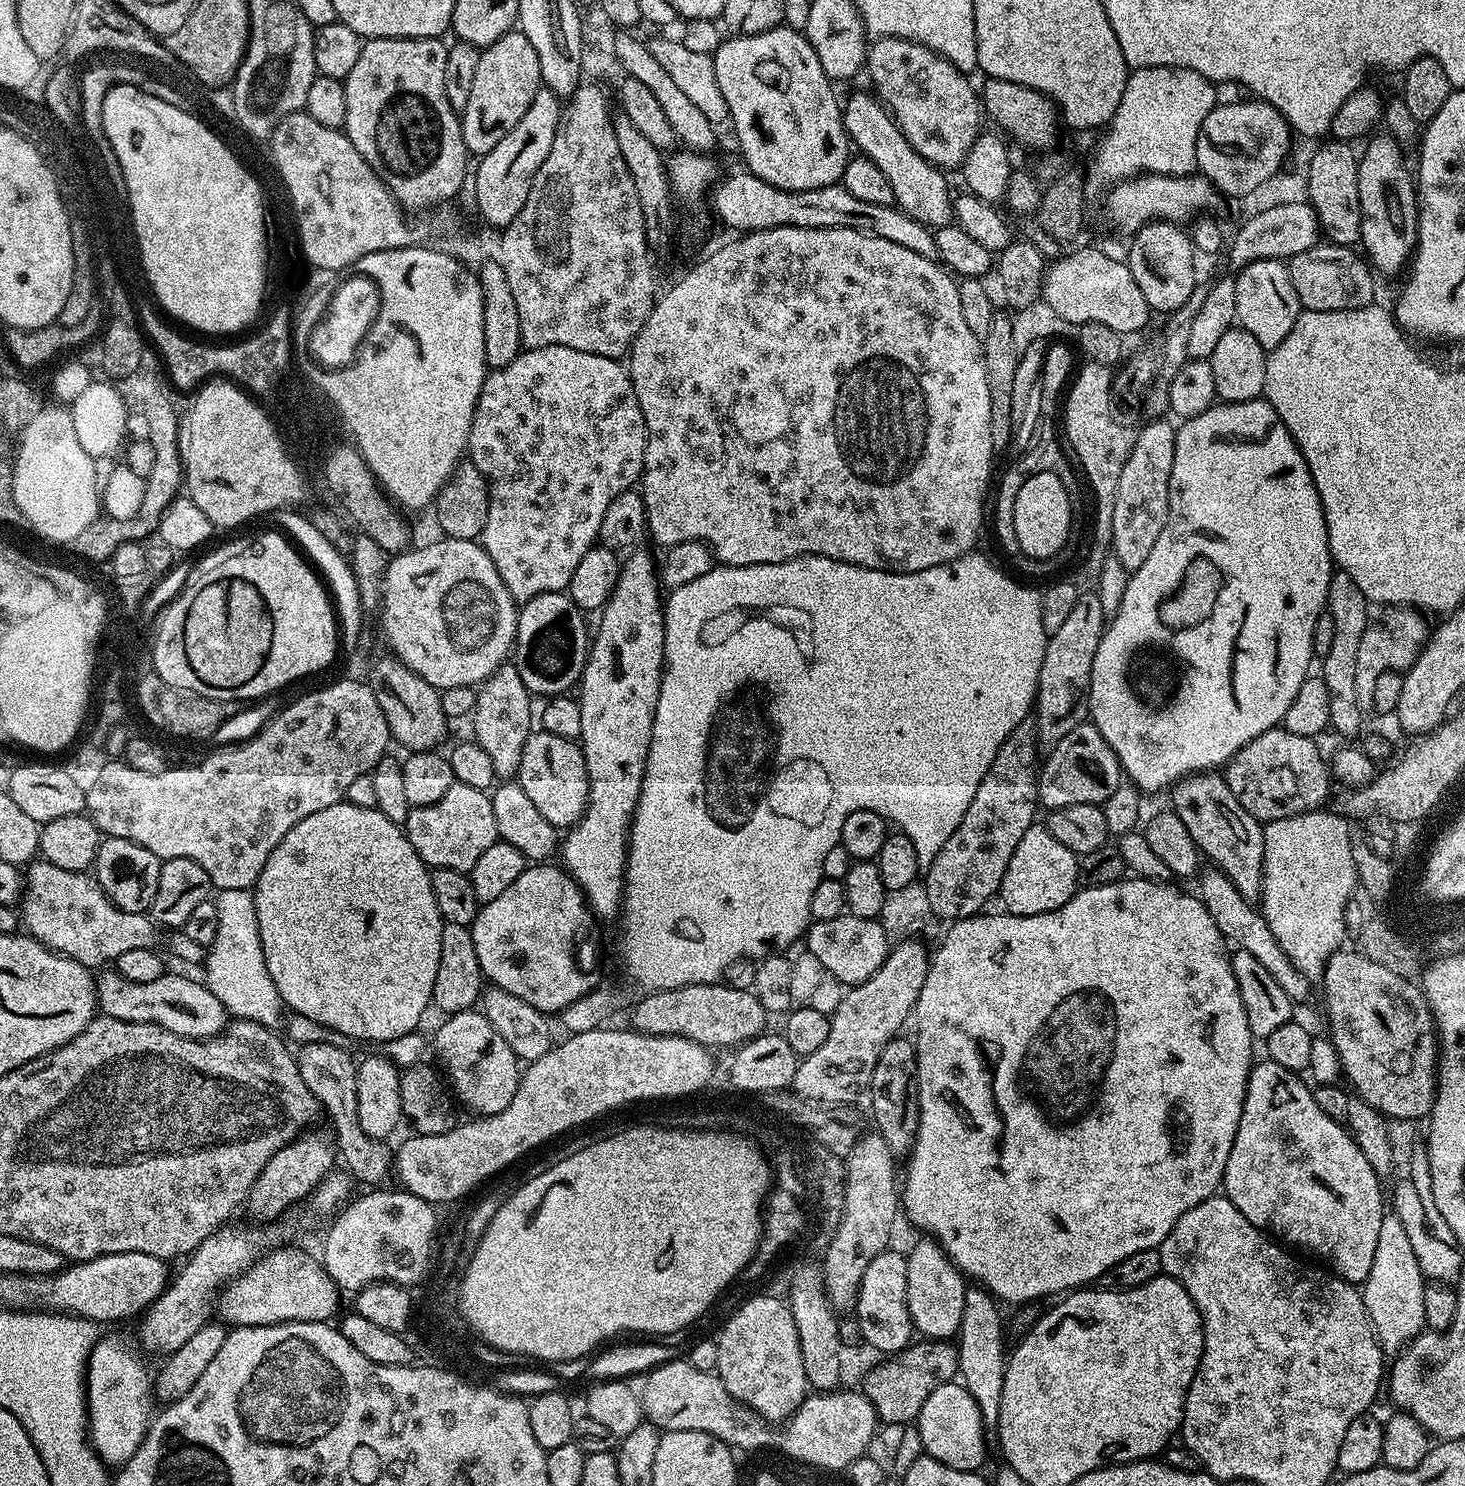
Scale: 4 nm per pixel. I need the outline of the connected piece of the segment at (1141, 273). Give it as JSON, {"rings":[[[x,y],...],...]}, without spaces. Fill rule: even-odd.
{"rings":[[[1153,222],[1142,225],[1131,237],[1126,263],[1153,313],[1177,312],[1198,283],[1194,270],[1197,250],[1193,247],[1191,235],[1180,228],[1183,227],[1176,222]]]}

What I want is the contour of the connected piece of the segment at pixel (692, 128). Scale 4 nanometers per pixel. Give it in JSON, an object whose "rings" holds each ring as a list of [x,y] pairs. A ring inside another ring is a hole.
{"rings":[[[620,30],[616,33],[614,47],[616,49],[616,58],[622,66],[625,75],[638,79],[643,82],[651,91],[654,98],[661,104],[662,110],[665,111],[666,118],[669,119],[670,126],[673,127],[677,139],[689,151],[701,154],[711,153],[716,144],[715,125],[709,122],[709,119],[702,113],[702,110],[691,102],[690,98],[671,80],[670,74],[667,73],[654,56],[651,47],[639,40],[631,31]]]}

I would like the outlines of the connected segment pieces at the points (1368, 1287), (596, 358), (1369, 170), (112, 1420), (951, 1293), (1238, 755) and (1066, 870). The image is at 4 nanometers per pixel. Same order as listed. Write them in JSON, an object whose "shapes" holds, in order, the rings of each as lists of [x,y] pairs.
{"shapes":[[[[1386,1214],[1382,1218],[1382,1227],[1378,1230],[1378,1247],[1374,1250],[1374,1262],[1370,1266],[1370,1274],[1364,1279],[1362,1295],[1372,1329],[1380,1339],[1380,1347],[1388,1354],[1399,1354],[1404,1351],[1411,1340],[1415,1340],[1425,1331],[1424,1323],[1424,1286],[1426,1277],[1418,1266],[1418,1258],[1410,1246],[1410,1238],[1402,1222],[1394,1214]]],[[[542,346],[521,351],[510,366],[493,368],[485,375],[484,385],[478,394],[476,413],[468,435],[467,459],[490,481],[488,489],[488,513],[486,526],[482,533],[482,543],[486,554],[490,554],[490,562],[494,562],[494,570],[498,570],[498,578],[506,582],[506,590],[518,602],[534,598],[547,592],[564,592],[570,578],[574,578],[574,570],[578,562],[582,562],[582,554],[597,543],[602,526],[602,514],[606,514],[606,506],[618,498],[618,494],[629,491],[639,481],[644,470],[644,451],[646,450],[646,422],[642,418],[642,410],[638,406],[638,394],[634,394],[632,379],[628,377],[627,367],[620,360],[602,358],[602,354],[574,350],[570,346]]],[[[1389,134],[1375,136],[1367,141],[1368,149],[1358,160],[1358,198],[1362,210],[1359,243],[1364,244],[1371,267],[1377,273],[1392,276],[1405,271],[1416,251],[1416,185],[1413,173],[1404,169],[1405,153],[1400,143]]],[[[101,1335],[88,1359],[86,1373],[86,1399],[88,1423],[86,1425],[92,1442],[101,1460],[109,1466],[123,1466],[136,1453],[154,1419],[154,1376],[144,1365],[144,1360],[120,1336]]],[[[920,1238],[906,1255],[906,1302],[912,1327],[921,1337],[951,1341],[959,1333],[962,1322],[962,1302],[966,1302],[966,1277],[956,1263],[944,1255],[932,1238]]],[[[1283,726],[1271,728],[1236,751],[1223,769],[1223,778],[1247,814],[1261,822],[1315,812],[1334,788],[1329,761],[1316,743],[1313,737],[1290,734]]],[[[1036,822],[1022,835],[1006,866],[998,895],[1013,916],[1046,914],[1062,907],[1078,891],[1080,866],[1076,853],[1066,850],[1043,823]]]]}

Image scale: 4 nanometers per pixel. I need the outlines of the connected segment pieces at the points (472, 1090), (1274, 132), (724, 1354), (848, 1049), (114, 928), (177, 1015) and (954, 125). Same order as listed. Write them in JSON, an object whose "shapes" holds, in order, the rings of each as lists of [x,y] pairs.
{"shapes":[[[[483,1011],[454,1012],[445,1020],[448,1021],[436,1032],[436,1052],[444,1063],[443,1071],[450,1081],[450,1088],[455,1099],[461,1105],[464,1103],[472,1111],[469,1113],[477,1117],[493,1116],[498,1114],[498,1110],[506,1110],[506,1106],[510,1106],[510,1098],[514,1098],[514,1090],[519,1086],[522,1075],[522,1068],[514,1050],[510,1050],[510,1046],[506,1046],[505,1040],[494,1030],[494,1026],[490,1026]]],[[[1264,101],[1217,103],[1198,134],[1196,168],[1216,187],[1217,193],[1245,194],[1285,167],[1294,143],[1294,133],[1284,115]]],[[[752,1296],[724,1324],[720,1336],[715,1337],[718,1346],[718,1362],[715,1373],[726,1390],[739,1404],[754,1410],[764,1420],[783,1422],[793,1416],[804,1397],[809,1395],[810,1385],[802,1366],[802,1350],[798,1342],[798,1326],[794,1326],[791,1307],[776,1296]]],[[[920,938],[901,940],[889,951],[882,962],[882,966],[866,982],[849,987],[843,993],[841,1002],[830,1015],[830,1034],[814,1054],[803,1057],[797,1063],[796,1073],[791,1082],[791,1087],[798,1095],[810,1101],[827,1101],[836,1104],[855,1105],[860,1091],[867,1089],[872,1082],[874,1066],[878,1066],[878,1054],[886,1045],[901,1035],[900,1027],[909,1023],[913,1015],[918,994],[922,990],[922,982],[926,982],[930,948],[923,944]]],[[[37,858],[27,865],[26,887],[22,892],[23,904],[22,924],[27,935],[32,936],[40,944],[45,944],[51,952],[58,952],[61,956],[70,958],[89,970],[111,965],[118,958],[118,954],[123,954],[125,950],[142,950],[157,943],[155,940],[158,928],[151,915],[143,912],[127,912],[114,906],[88,872],[61,870],[43,858]]],[[[104,970],[99,975],[95,977],[96,1002],[99,1011],[110,1018],[118,1018],[122,1022],[146,1022],[154,1026],[162,1026],[162,1030],[170,1030],[191,1040],[207,1040],[217,1035],[229,1023],[230,1017],[222,1002],[218,1002],[218,998],[214,998],[199,979],[196,981],[188,976],[166,974],[154,982],[130,982],[115,970]]],[[[881,36],[873,39],[868,49],[866,76],[872,79],[871,87],[875,95],[891,112],[892,119],[896,121],[910,146],[914,146],[914,150],[922,154],[926,162],[941,170],[959,169],[963,165],[970,146],[974,146],[974,142],[982,134],[982,101],[977,89],[972,89],[972,84],[968,81],[971,79],[965,73],[958,71],[946,58],[918,42],[903,40],[897,36]]]]}

